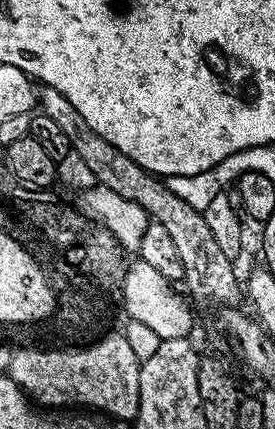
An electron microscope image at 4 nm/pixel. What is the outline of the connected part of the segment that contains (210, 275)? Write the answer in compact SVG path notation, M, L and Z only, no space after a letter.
M46 86L40 87L37 92L37 108L42 115L53 118L53 122L61 126L65 138L69 138L71 152L79 155L79 160L83 163L80 165L93 174L96 185L108 187L121 198L136 203L147 212L154 223L165 226L165 231L173 238L173 246L180 255L183 284L195 297L203 300L224 301L227 306L232 305L229 303L239 298L242 299L243 288L235 272L236 265L220 249L201 212L167 191L152 173L146 172L141 165L133 162L133 158L121 154L117 146L105 142L105 138L101 138L101 134L94 132L85 122L85 118L77 114L73 102L69 102L69 98L61 94L61 90L53 90Z

